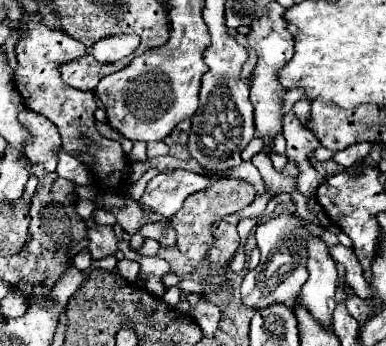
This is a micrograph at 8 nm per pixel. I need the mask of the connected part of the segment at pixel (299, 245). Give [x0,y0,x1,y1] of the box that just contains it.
[242,210,314,310]

